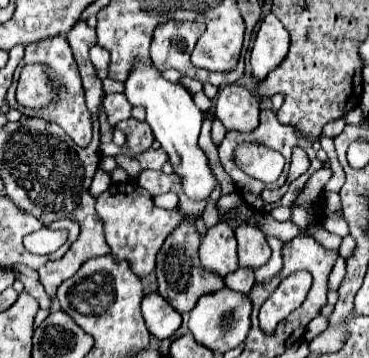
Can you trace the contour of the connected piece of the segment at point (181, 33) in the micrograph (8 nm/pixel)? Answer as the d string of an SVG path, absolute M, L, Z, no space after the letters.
M170 19L168 23L162 23L154 29L154 39L152 39L152 45L150 45L150 59L152 63L160 69L160 71L166 71L166 69L178 69L182 71L186 77L192 77L192 79L198 79L200 83L212 83L216 87L222 87L222 85L230 85L230 83L236 83L242 75L244 75L244 59L240 57L240 63L234 71L228 71L228 73L208 73L204 69L196 69L192 67L190 63L190 51L192 47L196 45L198 37L206 31L206 25L204 23L198 23L198 21L176 21L176 19Z

